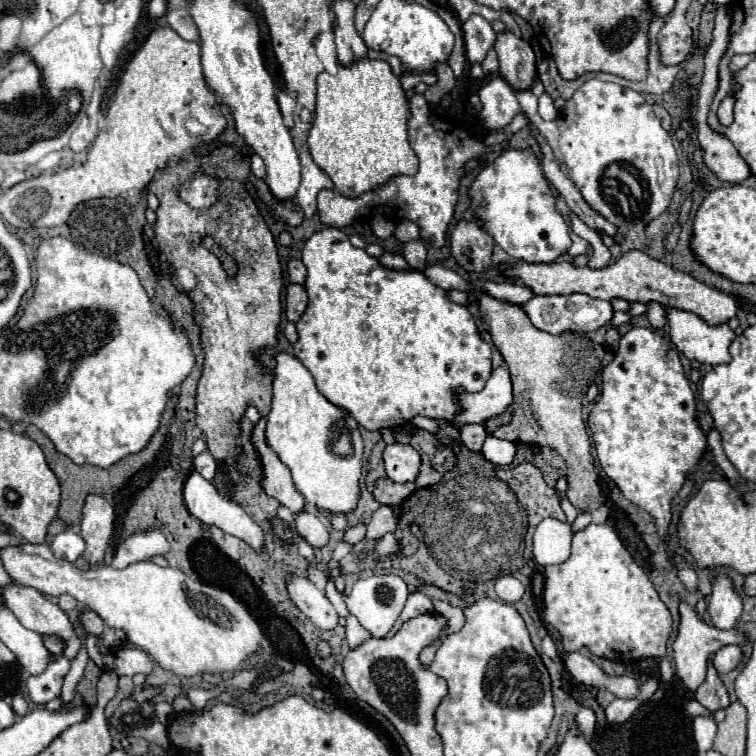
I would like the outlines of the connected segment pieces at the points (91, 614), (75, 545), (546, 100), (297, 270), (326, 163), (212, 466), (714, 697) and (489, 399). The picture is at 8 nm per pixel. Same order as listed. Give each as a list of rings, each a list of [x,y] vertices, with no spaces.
[[[90,608],[82,610],[78,616],[78,622],[82,624],[82,628],[92,634],[92,636],[102,636],[104,634],[104,620]]]
[[[66,530],[52,538],[50,548],[52,548],[54,556],[60,556],[68,562],[76,562],[76,558],[84,552],[84,540],[80,538],[80,534]]]
[[[542,94],[540,96],[540,104],[538,104],[538,112],[544,120],[554,120],[558,116],[558,110],[554,106],[554,100],[550,98],[550,94]]]
[[[298,258],[288,260],[288,276],[290,276],[290,282],[304,284],[304,280],[306,280],[306,266],[302,264],[302,260],[298,260]]]
[[[360,58],[350,66],[338,62],[336,76],[318,74],[316,114],[308,132],[308,150],[342,196],[358,198],[394,176],[418,172],[418,156],[408,142],[408,118],[406,92],[388,62],[370,58]]]
[[[202,452],[194,458],[194,470],[198,470],[206,480],[212,480],[216,474],[216,460],[210,452]]]
[[[710,668],[706,674],[706,680],[698,686],[698,690],[694,692],[694,698],[706,706],[710,712],[720,710],[720,708],[728,708],[728,692],[726,686],[722,684],[722,680],[718,678],[716,670]]]
[[[506,366],[492,370],[492,376],[480,392],[454,394],[454,402],[458,404],[458,410],[450,424],[456,430],[466,424],[484,424],[488,418],[502,414],[512,404],[512,384]]]

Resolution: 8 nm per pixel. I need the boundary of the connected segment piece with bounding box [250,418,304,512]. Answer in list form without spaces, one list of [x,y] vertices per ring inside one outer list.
[[[260,418],[260,422],[254,424],[250,440],[252,440],[252,444],[258,452],[260,464],[262,464],[262,488],[268,496],[276,498],[282,506],[290,508],[292,512],[302,512],[304,500],[302,500],[300,492],[296,490],[288,468],[280,462],[276,450],[270,448],[270,444],[266,442],[264,432],[266,432],[266,418]]]

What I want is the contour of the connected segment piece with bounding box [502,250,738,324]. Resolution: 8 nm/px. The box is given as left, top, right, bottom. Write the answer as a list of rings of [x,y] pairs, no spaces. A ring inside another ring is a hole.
[[[632,250],[624,254],[614,264],[592,270],[588,266],[578,268],[570,262],[552,262],[552,264],[514,264],[514,266],[502,266],[502,272],[506,276],[520,278],[528,288],[532,288],[534,294],[574,294],[582,292],[592,298],[612,300],[612,298],[624,298],[630,302],[660,302],[662,306],[674,306],[680,310],[688,310],[704,318],[708,324],[722,324],[728,322],[732,316],[736,316],[736,300],[730,294],[724,294],[716,288],[710,288],[698,280],[694,280],[690,274],[680,272],[662,260],[650,258],[644,252]]]

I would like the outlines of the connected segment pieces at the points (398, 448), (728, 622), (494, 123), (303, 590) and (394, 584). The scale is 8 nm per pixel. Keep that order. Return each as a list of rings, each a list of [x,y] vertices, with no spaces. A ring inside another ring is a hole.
[[[392,442],[384,448],[384,468],[394,482],[414,482],[420,468],[420,456],[410,444]]]
[[[718,576],[710,596],[707,611],[710,620],[716,622],[720,630],[732,630],[742,614],[742,600],[732,590],[732,582],[726,576]]]
[[[494,76],[490,82],[486,82],[478,90],[478,96],[482,102],[482,112],[478,116],[484,120],[488,130],[506,126],[520,112],[514,88],[502,76]]]
[[[290,574],[286,582],[286,592],[290,600],[304,612],[318,628],[332,630],[338,624],[338,614],[334,606],[328,602],[322,590],[318,590],[308,578]]]
[[[376,574],[356,582],[352,592],[346,596],[346,604],[348,604],[348,610],[358,618],[358,622],[372,634],[372,638],[384,638],[394,626],[394,622],[398,620],[406,604],[406,598],[408,598],[408,588],[400,576]]]

